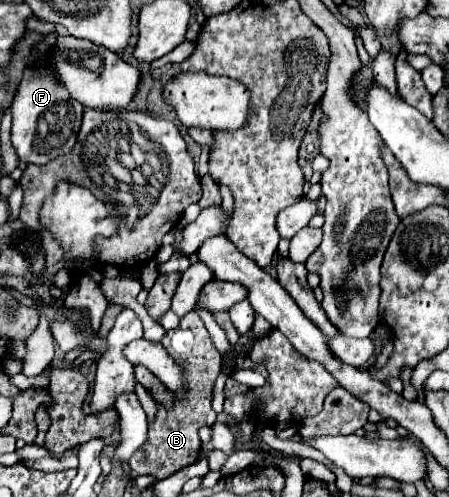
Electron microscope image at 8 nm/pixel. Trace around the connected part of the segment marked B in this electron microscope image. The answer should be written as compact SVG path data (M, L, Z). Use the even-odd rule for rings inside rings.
M168 331L166 337L162 339L162 345L168 349L168 353L176 359L176 363L180 363L186 369L188 399L186 401L176 399L176 407L172 411L166 411L162 407L158 409L158 417L148 425L148 441L128 461L134 477L136 475L152 475L156 479L166 479L172 473L180 471L182 467L196 463L200 459L198 429L216 421L216 413L212 409L212 387L214 387L214 381L216 381L216 377L220 373L220 365L222 365L222 357L220 357L218 349L214 349L208 333L204 333L202 337L204 339L200 341L200 345L194 345L194 347L174 345L172 331Z

